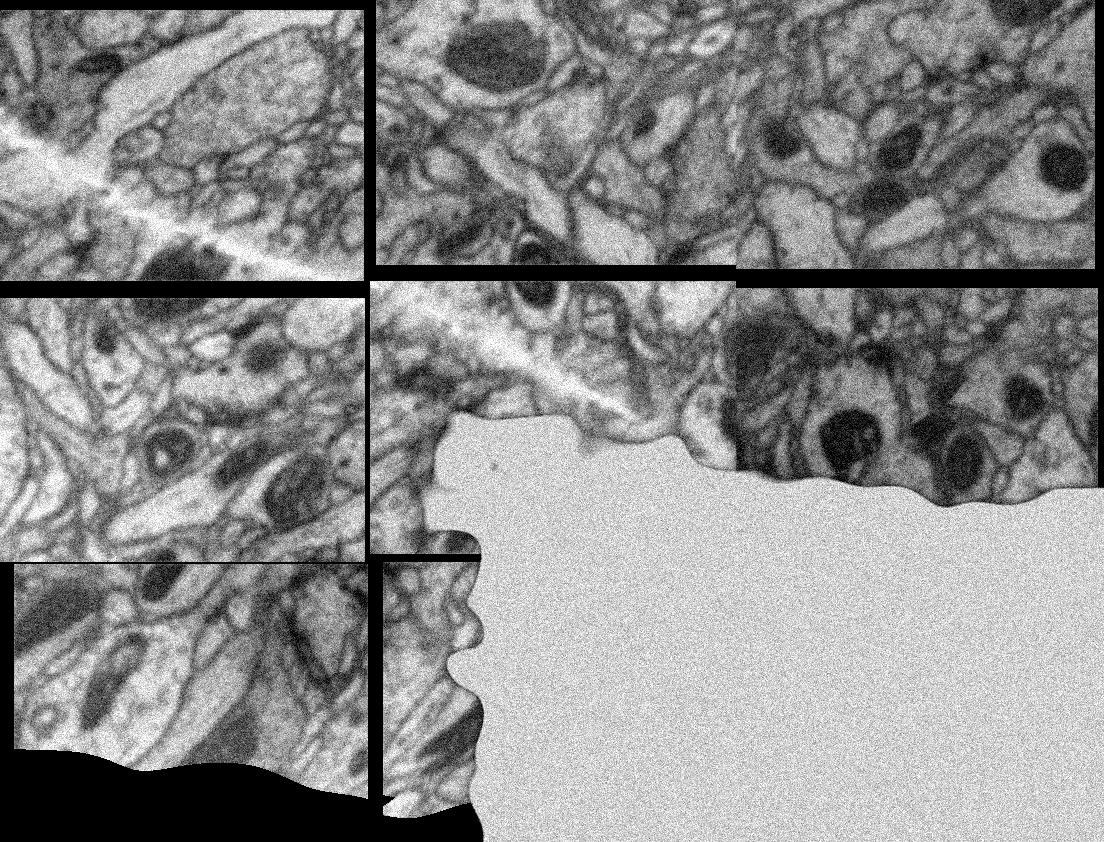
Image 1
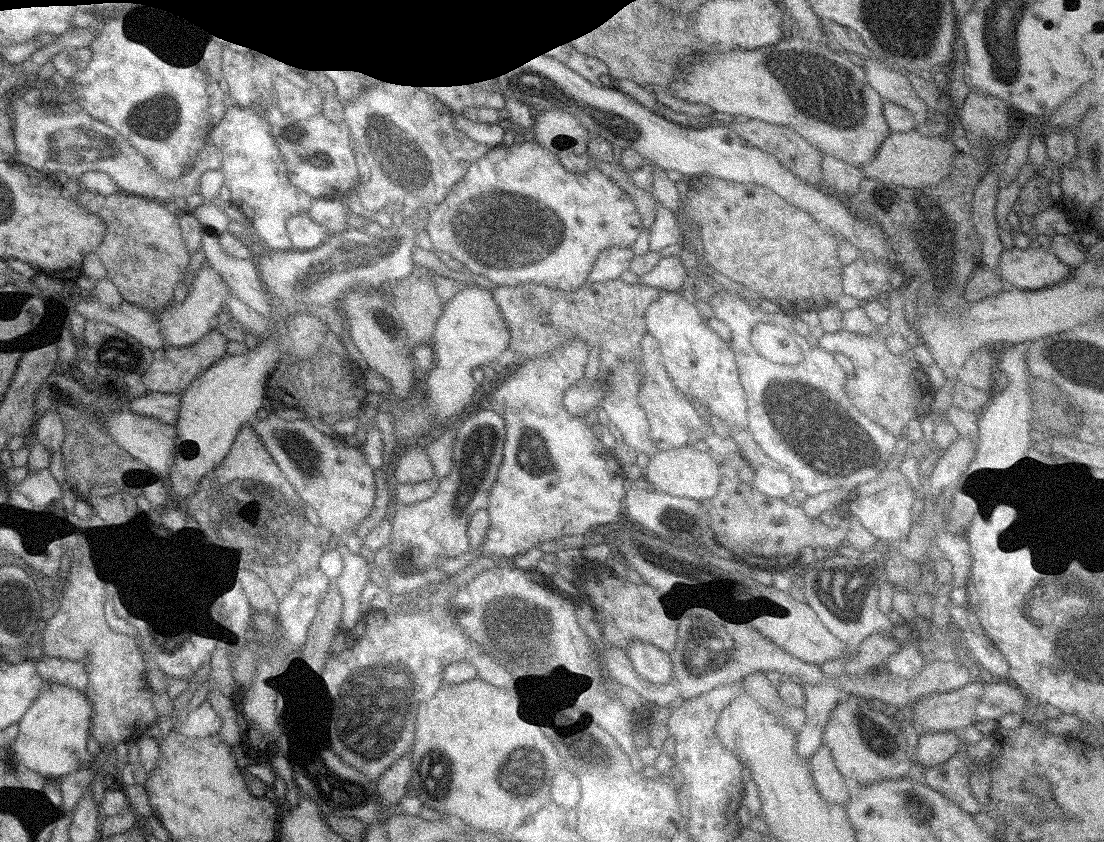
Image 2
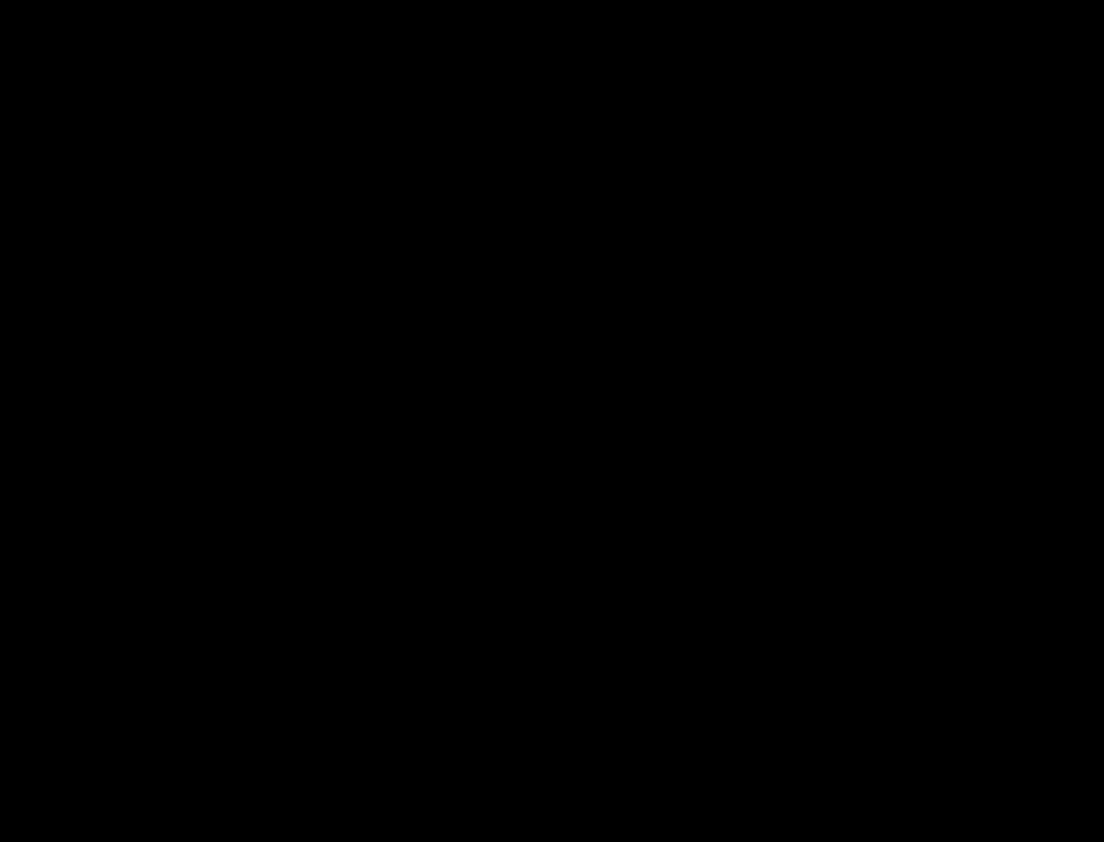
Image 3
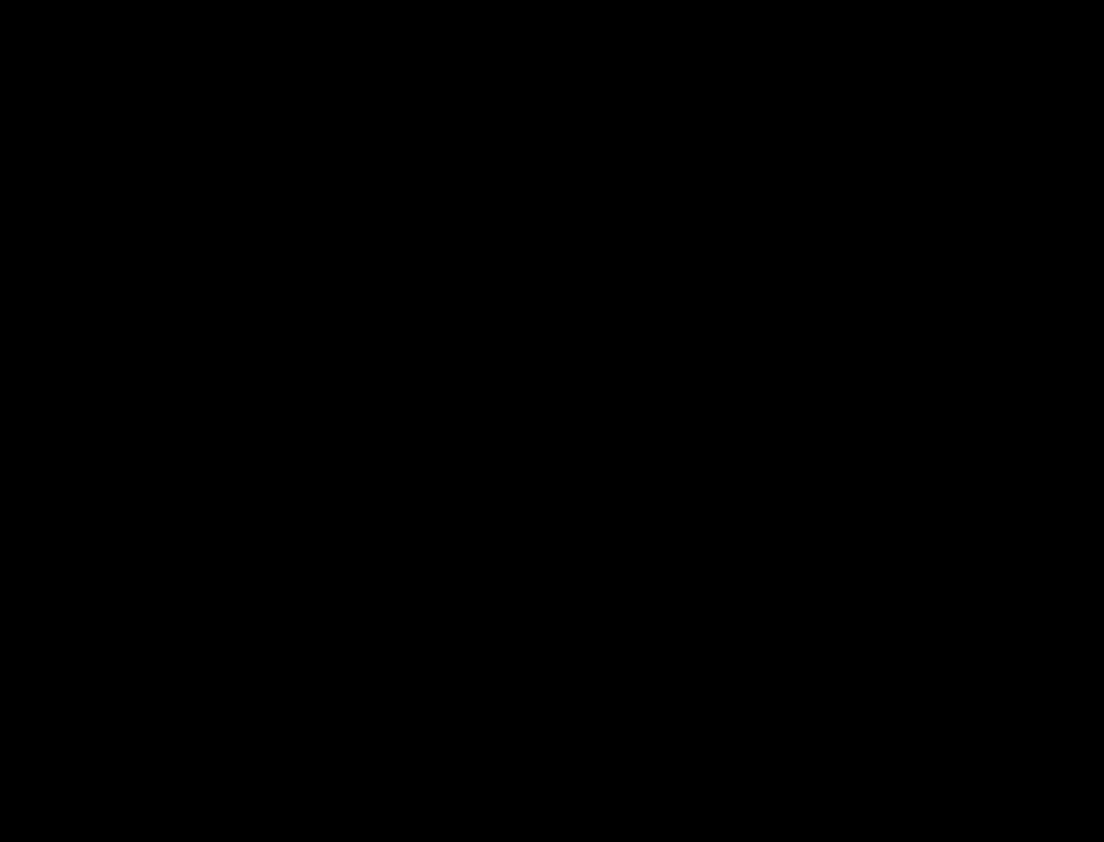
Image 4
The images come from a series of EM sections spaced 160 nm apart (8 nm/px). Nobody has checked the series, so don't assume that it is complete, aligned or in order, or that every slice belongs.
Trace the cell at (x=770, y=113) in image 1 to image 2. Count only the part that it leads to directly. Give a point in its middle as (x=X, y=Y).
(x=174, y=370)

